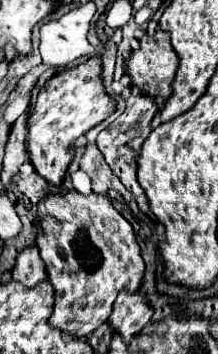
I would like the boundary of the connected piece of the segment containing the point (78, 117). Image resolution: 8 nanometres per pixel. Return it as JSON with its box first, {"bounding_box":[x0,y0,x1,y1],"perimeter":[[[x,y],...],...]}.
{"bounding_box":[28,58,116,186],"perimeter":[[[90,58],[70,70],[54,74],[38,94],[28,118],[28,154],[40,176],[60,186],[74,158],[74,140],[106,120],[116,110],[116,100],[106,94],[100,80],[100,58]]]}

